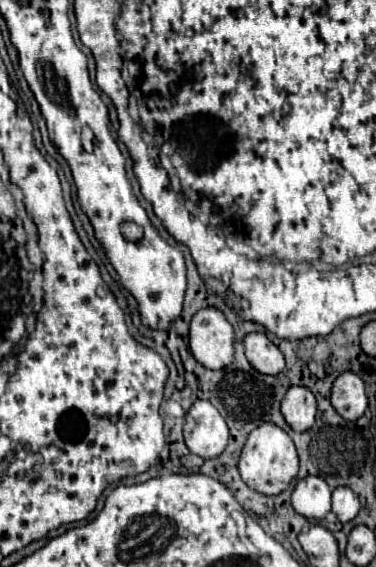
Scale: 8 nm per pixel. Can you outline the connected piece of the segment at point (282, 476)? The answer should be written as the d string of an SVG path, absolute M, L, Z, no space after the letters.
M263 423L249 433L239 457L239 473L249 489L259 491L263 495L277 495L285 491L287 485L297 477L297 469L299 457L295 451L295 443L281 427L273 423Z

